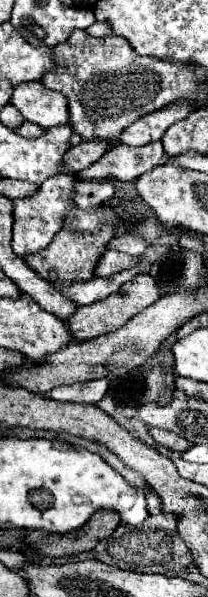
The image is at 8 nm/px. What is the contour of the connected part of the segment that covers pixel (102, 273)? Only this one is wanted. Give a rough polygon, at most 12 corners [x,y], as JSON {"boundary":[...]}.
{"boundary":[[106,250],[96,262],[94,276],[108,278],[132,268],[136,256]]}

